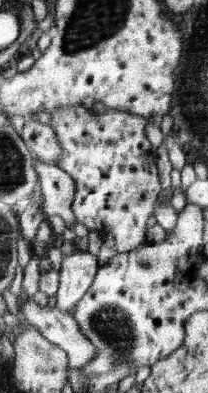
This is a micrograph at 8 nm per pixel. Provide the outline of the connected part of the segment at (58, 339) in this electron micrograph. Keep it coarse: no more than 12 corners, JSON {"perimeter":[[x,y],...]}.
{"perimeter":[[22,298],[19,309],[80,369],[98,349],[72,313]]}

